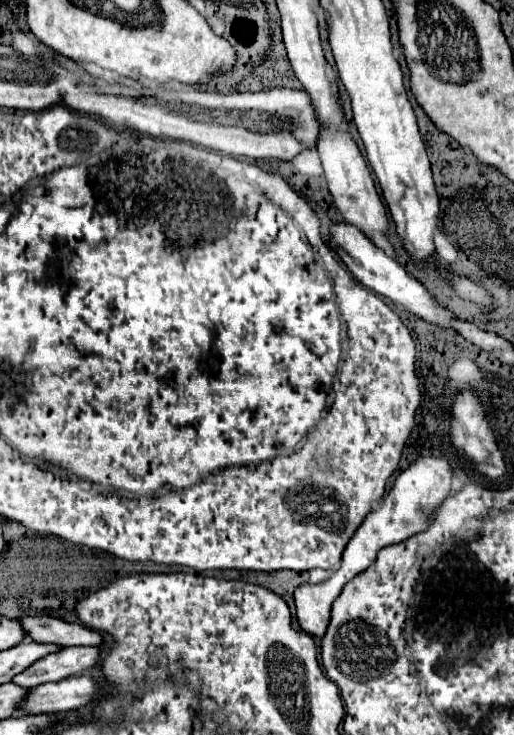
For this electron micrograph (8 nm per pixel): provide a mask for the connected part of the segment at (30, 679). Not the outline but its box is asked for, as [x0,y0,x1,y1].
[13,647,99,687]

